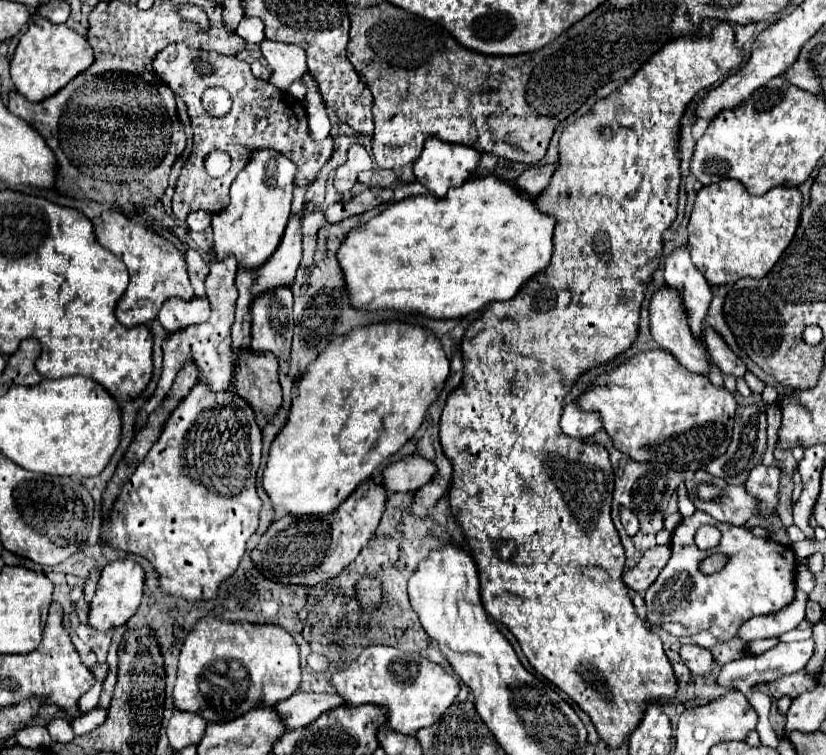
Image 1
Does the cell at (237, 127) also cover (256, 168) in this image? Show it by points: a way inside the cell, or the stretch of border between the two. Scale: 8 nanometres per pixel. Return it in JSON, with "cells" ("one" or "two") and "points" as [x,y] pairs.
{"cells":"two","points":[[231,185],[235,177],[245,168],[249,155],[255,149],[269,148],[276,149],[297,165],[298,171],[295,186]]}

